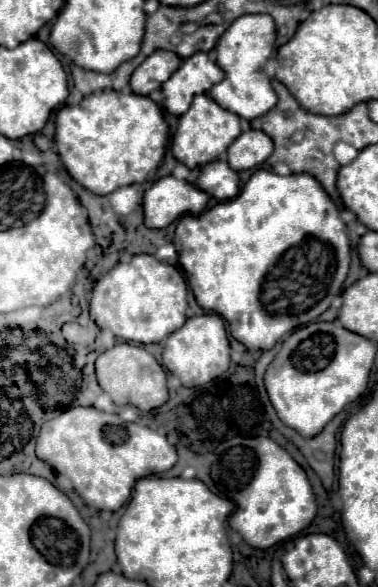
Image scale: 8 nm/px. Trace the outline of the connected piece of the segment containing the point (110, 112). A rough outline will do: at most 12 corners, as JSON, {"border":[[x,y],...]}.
{"border":[[99,91],[55,145],[95,195],[143,183],[171,144],[159,105]]}

